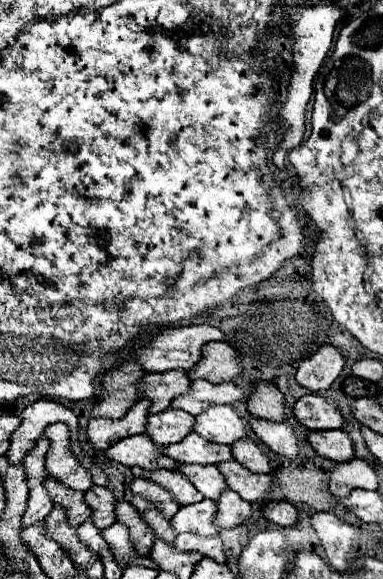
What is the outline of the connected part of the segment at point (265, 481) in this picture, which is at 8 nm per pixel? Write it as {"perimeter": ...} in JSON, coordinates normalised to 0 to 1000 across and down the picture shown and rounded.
{"perimeter":[[[587,796],[582,803],[572,803],[572,810],[582,810],[598,845],[619,848],[640,865],[666,869],[666,865],[692,865],[692,858],[702,858],[713,841],[713,820],[655,817],[619,796]]]}

